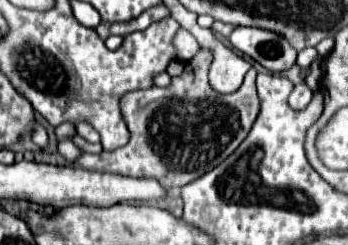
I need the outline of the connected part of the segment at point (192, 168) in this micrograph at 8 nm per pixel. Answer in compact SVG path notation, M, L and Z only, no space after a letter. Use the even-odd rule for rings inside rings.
M200 47L200 51L184 63L184 71L178 77L172 77L168 87L150 87L124 95L122 103L126 103L126 121L132 123L130 143L116 151L82 151L76 165L98 173L158 179L166 191L180 189L220 165L242 143L258 115L256 69L246 73L238 91L222 95L210 89L210 63L210 49Z

